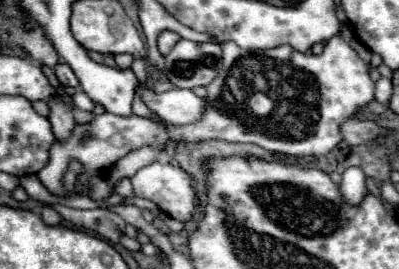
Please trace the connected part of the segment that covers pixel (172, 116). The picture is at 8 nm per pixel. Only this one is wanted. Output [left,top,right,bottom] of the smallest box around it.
[140,83,204,125]

